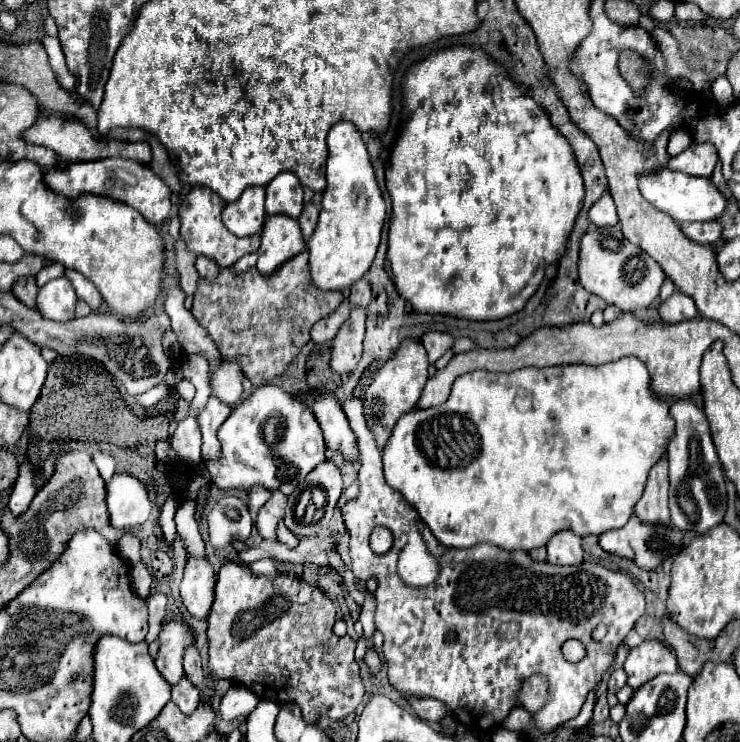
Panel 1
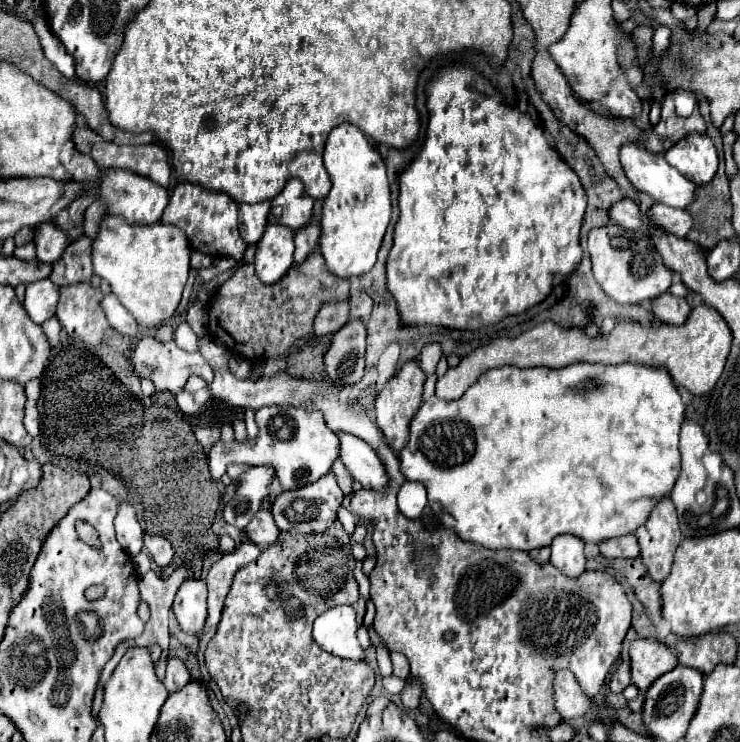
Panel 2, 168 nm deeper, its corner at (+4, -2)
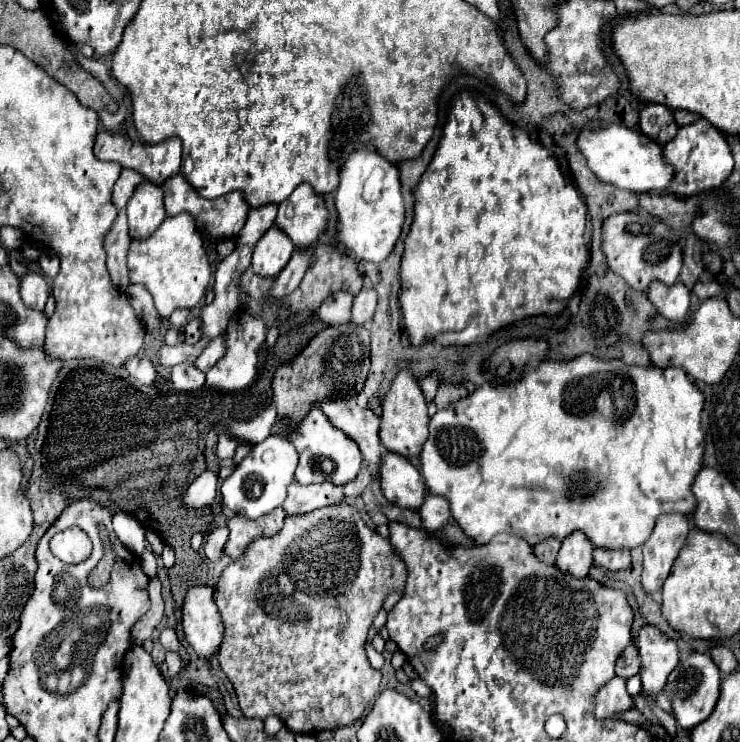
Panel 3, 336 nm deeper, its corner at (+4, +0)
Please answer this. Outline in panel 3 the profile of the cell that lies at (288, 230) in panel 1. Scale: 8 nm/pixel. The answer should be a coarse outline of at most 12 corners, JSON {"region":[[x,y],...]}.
{"region":[[273,225],[255,245],[253,271],[275,277],[293,241]]}

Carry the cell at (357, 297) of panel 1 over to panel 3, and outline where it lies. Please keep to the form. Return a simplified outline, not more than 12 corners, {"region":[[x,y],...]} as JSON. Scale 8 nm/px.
{"region":[[361,289],[353,299],[351,321],[367,325],[375,313],[377,293]]}

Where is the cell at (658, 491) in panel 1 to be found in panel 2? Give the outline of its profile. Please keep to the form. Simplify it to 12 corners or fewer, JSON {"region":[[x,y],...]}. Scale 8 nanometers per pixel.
{"region":[[665,497],[637,529],[641,561],[661,583],[683,533]]}

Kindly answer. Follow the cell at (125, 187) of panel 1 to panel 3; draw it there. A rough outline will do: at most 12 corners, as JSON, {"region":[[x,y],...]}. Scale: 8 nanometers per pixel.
{"region":[[143,181],[127,203],[129,235],[163,223],[163,189]]}

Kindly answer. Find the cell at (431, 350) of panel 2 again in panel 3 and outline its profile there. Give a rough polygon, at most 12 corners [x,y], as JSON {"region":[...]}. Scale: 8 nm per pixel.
{"region":[[437,369],[421,379],[427,401],[433,401],[437,391]]}

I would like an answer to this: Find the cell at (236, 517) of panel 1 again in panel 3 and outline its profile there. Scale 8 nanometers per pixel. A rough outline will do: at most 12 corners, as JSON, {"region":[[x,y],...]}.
{"region":[[279,435],[251,447],[223,481],[227,509],[257,519],[279,507],[297,467]]}

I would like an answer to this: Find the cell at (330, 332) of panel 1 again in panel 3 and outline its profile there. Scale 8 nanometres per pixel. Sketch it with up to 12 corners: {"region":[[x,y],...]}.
{"region":[[329,295],[319,307],[325,325],[349,323],[353,295]]}

